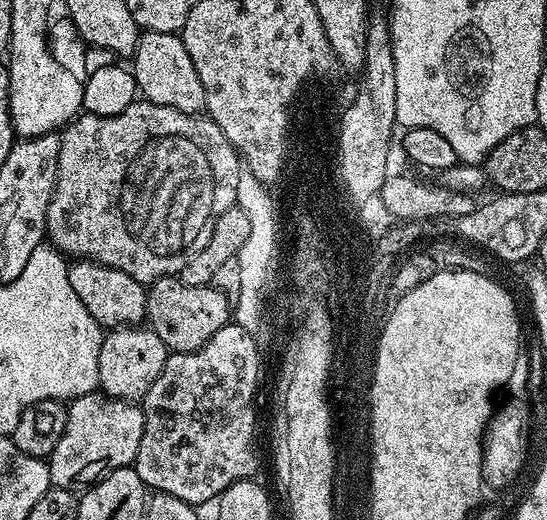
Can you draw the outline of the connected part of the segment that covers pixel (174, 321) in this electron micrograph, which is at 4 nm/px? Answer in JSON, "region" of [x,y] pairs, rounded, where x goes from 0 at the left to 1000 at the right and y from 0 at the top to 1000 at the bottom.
{"region":[[[300,531],[271,548],[265,563],[271,629],[302,660],[311,677],[364,673],[422,615],[422,579],[388,550],[342,550],[324,531]]]}

